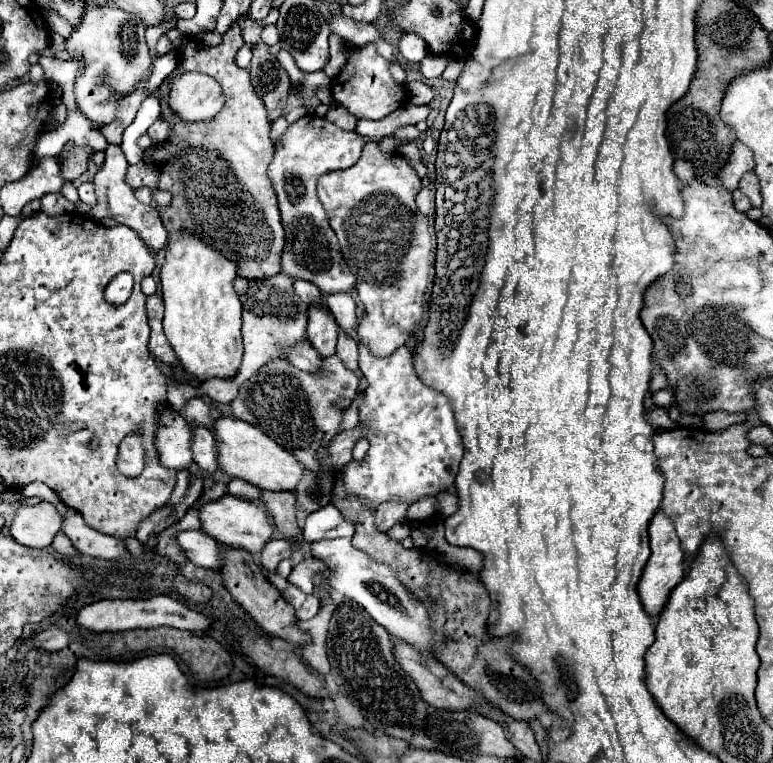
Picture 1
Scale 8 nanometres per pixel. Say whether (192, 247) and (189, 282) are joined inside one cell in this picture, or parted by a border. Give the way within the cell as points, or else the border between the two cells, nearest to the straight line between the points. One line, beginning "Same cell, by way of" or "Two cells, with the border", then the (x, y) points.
Same cell, by way of (190, 265)

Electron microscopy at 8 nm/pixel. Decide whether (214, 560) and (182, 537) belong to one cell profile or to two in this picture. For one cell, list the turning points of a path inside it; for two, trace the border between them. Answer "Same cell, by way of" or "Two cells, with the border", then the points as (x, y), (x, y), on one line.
Same cell, by way of (198, 547)

